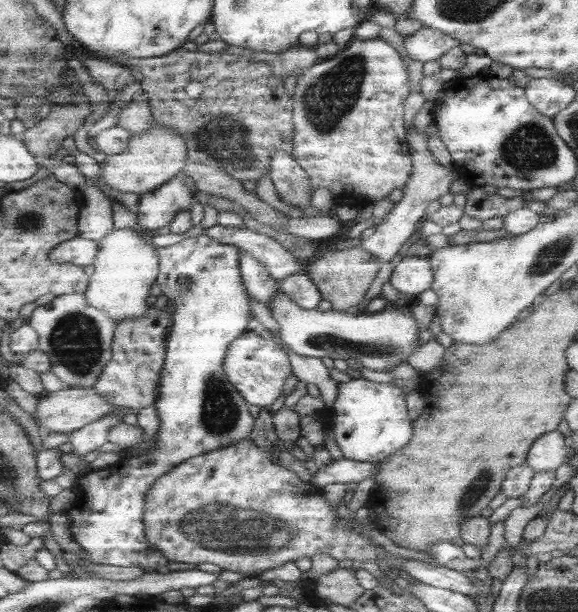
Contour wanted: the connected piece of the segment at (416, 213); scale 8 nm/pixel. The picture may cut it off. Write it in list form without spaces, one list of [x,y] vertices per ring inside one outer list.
[[[414,129],[411,132],[407,132],[405,142],[408,144],[412,167],[407,183],[400,189],[403,196],[401,196],[399,202],[393,205],[391,211],[385,214],[383,220],[376,224],[375,230],[371,235],[356,241],[365,252],[368,252],[377,260],[378,266],[385,264],[385,262],[390,262],[391,258],[397,254],[397,250],[403,246],[403,242],[411,234],[417,234],[416,225],[422,221],[427,205],[449,193],[451,182],[457,178],[453,166],[443,166],[433,160],[427,148],[426,139],[426,136],[422,136]]]

